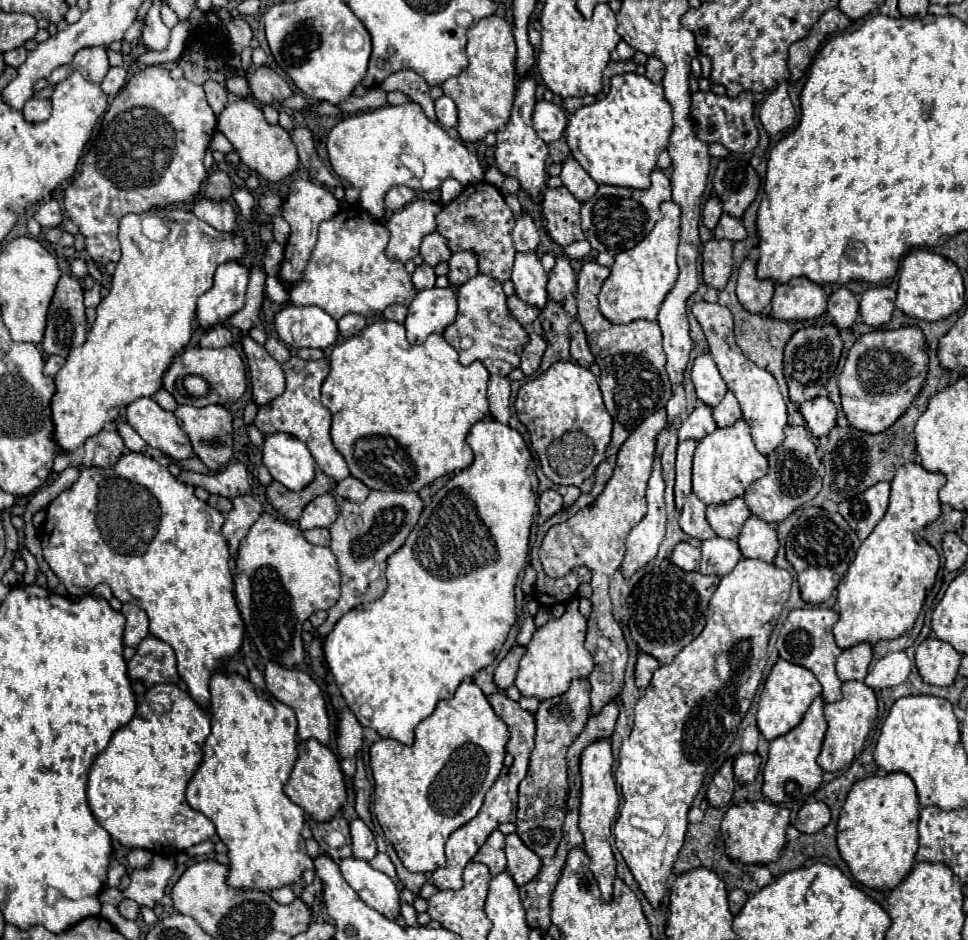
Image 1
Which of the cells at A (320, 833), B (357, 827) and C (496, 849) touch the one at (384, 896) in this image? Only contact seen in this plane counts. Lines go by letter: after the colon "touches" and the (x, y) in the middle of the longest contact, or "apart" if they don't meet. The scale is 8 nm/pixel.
A: touches (345, 857)
B: touches (361, 858)
C: apart

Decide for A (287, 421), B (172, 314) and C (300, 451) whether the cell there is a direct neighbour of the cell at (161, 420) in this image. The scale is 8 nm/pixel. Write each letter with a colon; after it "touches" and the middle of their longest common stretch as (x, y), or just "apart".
A: apart
B: touches (134, 400)
C: apart

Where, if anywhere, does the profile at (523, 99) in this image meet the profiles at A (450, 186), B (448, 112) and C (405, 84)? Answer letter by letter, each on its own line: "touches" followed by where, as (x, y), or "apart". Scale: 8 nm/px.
A: apart
B: apart
C: apart

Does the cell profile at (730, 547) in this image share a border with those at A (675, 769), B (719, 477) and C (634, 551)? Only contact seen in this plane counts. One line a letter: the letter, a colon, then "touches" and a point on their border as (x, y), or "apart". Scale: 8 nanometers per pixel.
A: touches (732, 569)
B: apart
C: apart

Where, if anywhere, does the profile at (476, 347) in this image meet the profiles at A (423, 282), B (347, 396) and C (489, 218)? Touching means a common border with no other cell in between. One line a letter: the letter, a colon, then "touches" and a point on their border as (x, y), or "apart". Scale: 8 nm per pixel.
A: apart
B: touches (458, 356)
C: touches (492, 276)

